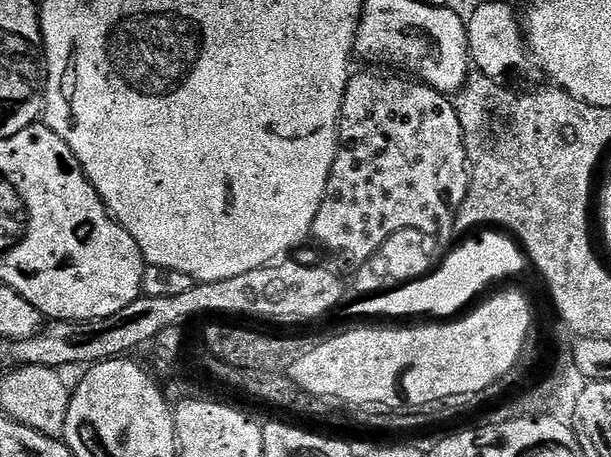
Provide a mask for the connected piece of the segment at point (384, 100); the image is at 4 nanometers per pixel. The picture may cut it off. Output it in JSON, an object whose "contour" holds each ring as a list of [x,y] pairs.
{"contour":[[[380,73],[384,75],[356,75],[353,74],[346,85],[346,93],[342,101],[342,113],[340,114],[340,126],[338,128],[338,142],[334,165],[330,169],[330,177],[326,185],[326,193],[322,205],[318,209],[318,217],[314,217],[311,238],[317,239],[328,251],[341,255],[346,262],[359,265],[369,262],[379,252],[380,246],[394,233],[402,229],[418,229],[422,233],[433,237],[440,237],[443,231],[452,231],[456,225],[456,210],[462,205],[462,201],[468,192],[470,180],[470,168],[468,166],[468,154],[464,148],[464,134],[462,125],[458,121],[456,104],[447,95],[435,91],[426,83],[417,81],[412,77],[401,77],[396,73]]]}

